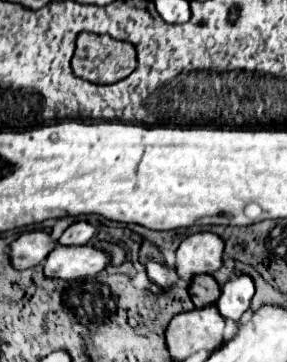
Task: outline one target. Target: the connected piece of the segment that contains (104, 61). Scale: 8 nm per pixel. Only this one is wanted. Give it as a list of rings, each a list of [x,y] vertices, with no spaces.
[[[80,33],[76,37],[76,53],[72,71],[90,83],[116,83],[136,69],[136,51],[130,43],[112,39],[110,35]]]

